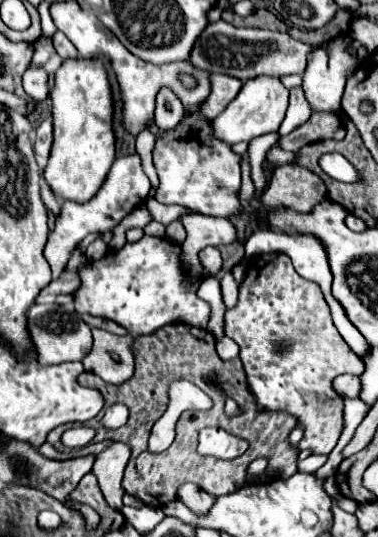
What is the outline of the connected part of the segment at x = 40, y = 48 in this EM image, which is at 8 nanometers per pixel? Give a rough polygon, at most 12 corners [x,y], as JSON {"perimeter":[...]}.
{"perimeter":[[39,38],[31,66],[45,64],[53,54],[53,40]]}

